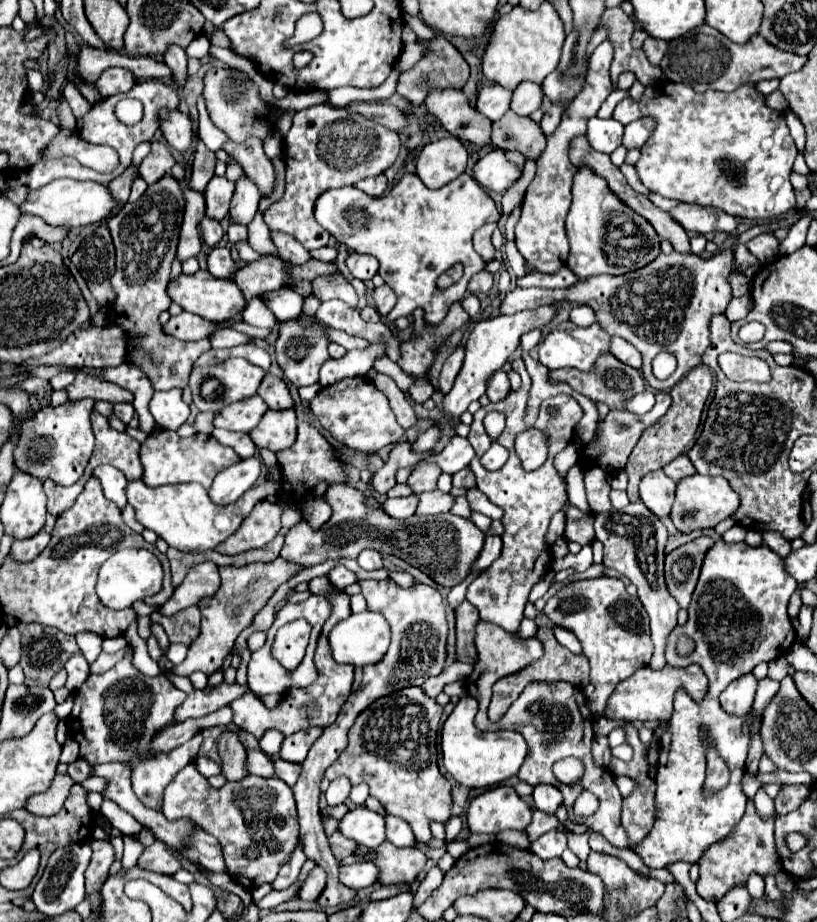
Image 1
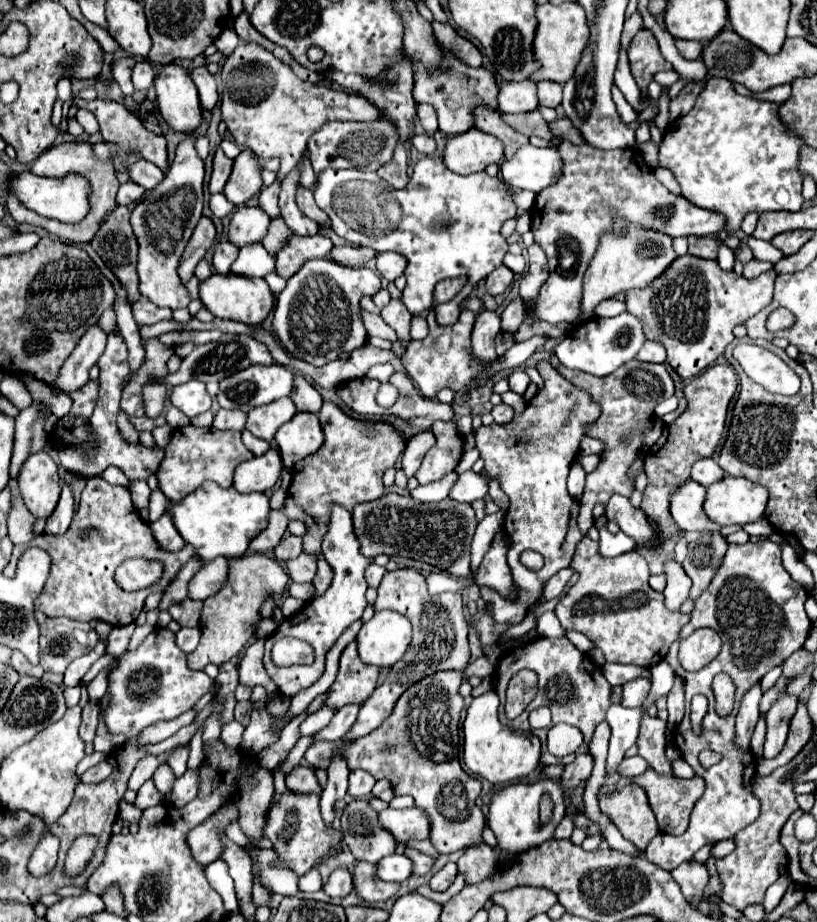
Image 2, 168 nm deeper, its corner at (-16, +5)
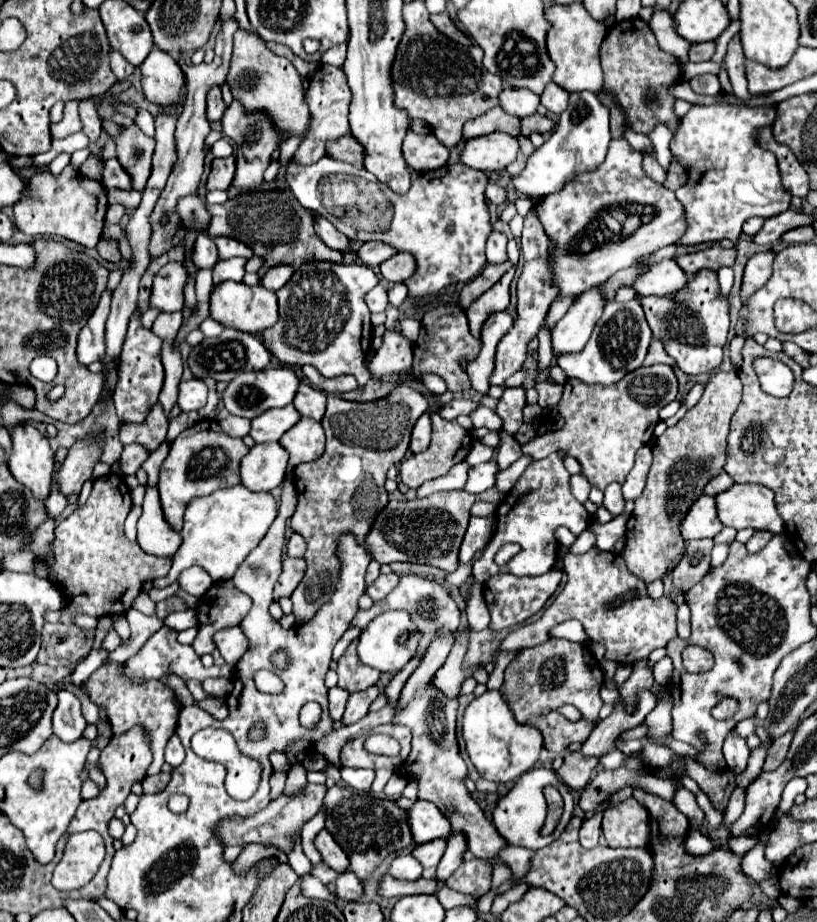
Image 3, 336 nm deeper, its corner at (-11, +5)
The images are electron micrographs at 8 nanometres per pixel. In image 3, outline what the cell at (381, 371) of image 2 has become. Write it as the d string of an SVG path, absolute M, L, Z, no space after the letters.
M331 261L303 263L277 291L279 319L273 327L263 331L265 347L281 363L299 367L313 365L323 377L349 373L355 375L359 385L365 385L371 379L365 359L371 347L373 325L363 297L377 283L377 275L367 265Z

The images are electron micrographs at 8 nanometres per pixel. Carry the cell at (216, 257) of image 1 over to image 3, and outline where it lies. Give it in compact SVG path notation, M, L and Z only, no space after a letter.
M199 235L195 241L195 251L193 251L193 263L199 269L213 269L219 261L219 253L217 253L217 245L211 237L207 235Z

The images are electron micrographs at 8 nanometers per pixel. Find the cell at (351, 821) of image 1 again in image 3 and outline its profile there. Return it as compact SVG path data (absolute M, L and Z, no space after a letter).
M419 799L405 813L407 813L407 823L409 823L415 845L449 835L449 821L429 801Z

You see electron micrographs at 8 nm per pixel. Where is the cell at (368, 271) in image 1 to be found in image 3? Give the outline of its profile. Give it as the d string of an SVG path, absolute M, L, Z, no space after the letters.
M395 253L387 261L383 261L379 265L379 269L381 269L381 275L387 281L391 281L391 283L403 283L407 277L413 275L413 271L415 271L415 259L411 257L411 253Z

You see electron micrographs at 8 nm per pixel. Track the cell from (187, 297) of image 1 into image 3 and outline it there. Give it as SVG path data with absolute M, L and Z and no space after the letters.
M223 281L211 291L211 319L219 321L225 327L233 327L245 333L259 333L277 321L277 297L273 291L267 291L263 285L249 287L243 281Z

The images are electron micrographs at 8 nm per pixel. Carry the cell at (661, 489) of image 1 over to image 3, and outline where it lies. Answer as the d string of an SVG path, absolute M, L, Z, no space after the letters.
M703 495L691 505L687 517L683 517L681 535L685 541L705 539L705 537L715 537L721 531L721 527L723 523L719 521L715 511L715 499Z

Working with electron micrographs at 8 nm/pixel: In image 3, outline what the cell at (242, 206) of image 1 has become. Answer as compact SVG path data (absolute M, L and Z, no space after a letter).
M217 237L215 243L219 247L219 257L221 259L229 259L229 257L251 259L253 257L253 249L249 245L245 245L243 241L235 241L233 237Z

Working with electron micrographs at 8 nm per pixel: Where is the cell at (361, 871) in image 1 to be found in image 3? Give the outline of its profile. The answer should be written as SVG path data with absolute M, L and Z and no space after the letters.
M397 855L389 865L389 875L403 881L415 881L421 877L421 863L413 855Z

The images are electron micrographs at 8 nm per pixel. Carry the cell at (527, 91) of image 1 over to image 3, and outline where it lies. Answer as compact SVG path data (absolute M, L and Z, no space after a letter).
M551 83L551 85L547 85L547 89L541 93L539 99L541 99L541 105L543 105L547 111L559 115L559 113L565 111L565 107L567 107L569 93L567 93L565 89L559 89L559 85Z

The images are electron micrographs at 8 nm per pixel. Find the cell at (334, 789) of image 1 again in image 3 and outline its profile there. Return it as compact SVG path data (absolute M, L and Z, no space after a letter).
M341 767L341 779L345 785L359 793L369 793L371 783L373 783L375 773L371 769L351 769L351 767Z

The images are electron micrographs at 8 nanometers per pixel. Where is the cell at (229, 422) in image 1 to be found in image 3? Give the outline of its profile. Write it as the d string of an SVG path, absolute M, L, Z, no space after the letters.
M287 405L283 409L269 409L267 413L261 413L251 421L251 437L255 443L269 443L269 441L279 441L279 437L291 429L301 415L295 411L293 405Z

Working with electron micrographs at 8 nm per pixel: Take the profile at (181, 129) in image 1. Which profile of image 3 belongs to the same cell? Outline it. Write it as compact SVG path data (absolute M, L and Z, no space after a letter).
M153 49L139 69L143 73L143 93L151 103L163 109L175 109L181 105L185 73L169 53Z

